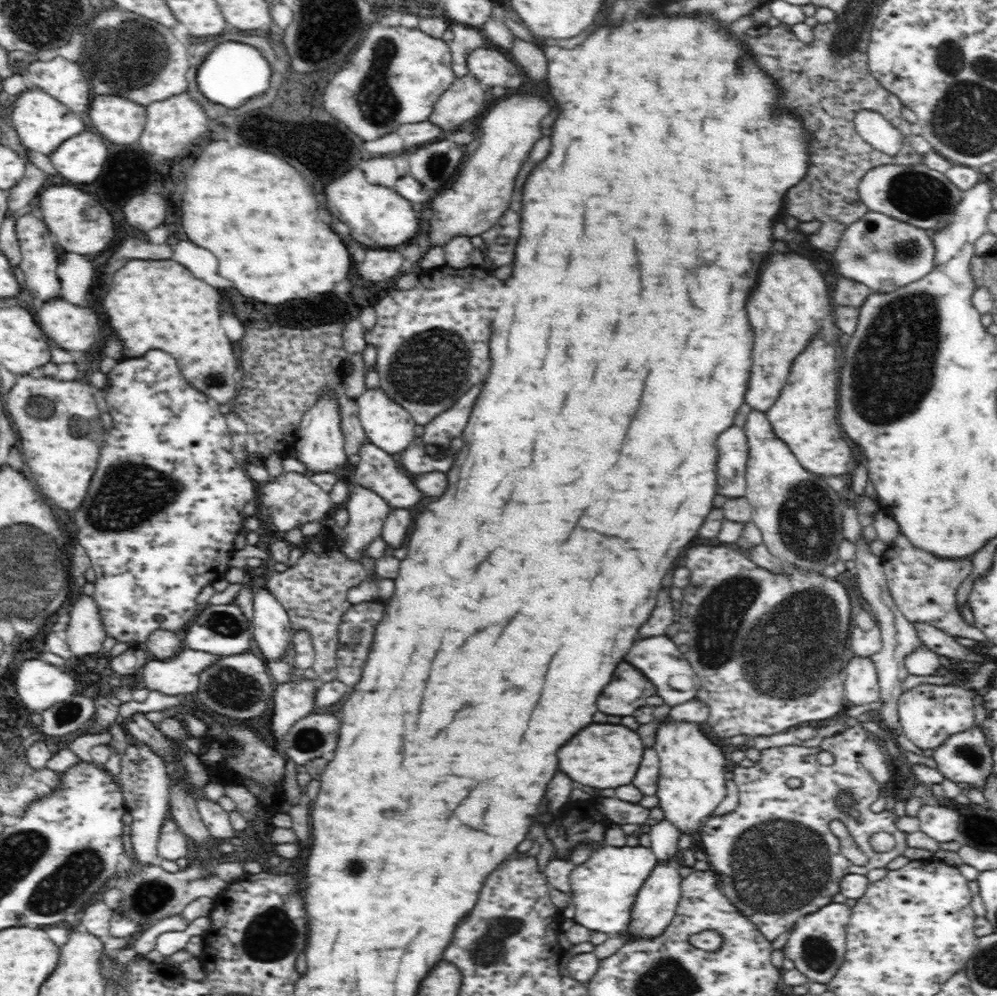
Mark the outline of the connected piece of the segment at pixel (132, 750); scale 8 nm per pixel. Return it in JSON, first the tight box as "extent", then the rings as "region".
{"extent":[119,741,170,866],"region":[[[130,741],[125,753],[121,755],[119,784],[126,805],[130,809],[130,830],[132,830],[133,858],[140,866],[157,863],[158,846],[162,825],[169,816],[170,778],[165,760],[151,751],[150,746]]]}

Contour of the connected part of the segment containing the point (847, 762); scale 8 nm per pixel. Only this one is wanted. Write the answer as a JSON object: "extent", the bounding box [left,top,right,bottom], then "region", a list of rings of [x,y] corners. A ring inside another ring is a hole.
{"extent":[700,723,906,943],"region":[[[859,723],[854,727],[846,729],[842,733],[833,736],[826,736],[821,740],[819,746],[802,746],[798,744],[788,744],[786,746],[771,747],[762,750],[762,760],[756,762],[750,768],[736,768],[734,770],[734,782],[738,787],[738,798],[740,798],[735,810],[727,814],[711,816],[703,822],[700,828],[700,840],[704,848],[703,857],[714,866],[712,870],[717,874],[721,889],[730,899],[742,915],[746,916],[771,943],[780,934],[790,931],[798,919],[810,914],[804,912],[804,906],[820,894],[824,888],[824,898],[838,894],[840,880],[847,874],[866,875],[874,868],[886,868],[886,864],[894,860],[896,856],[906,853],[906,833],[898,830],[895,823],[894,809],[884,809],[880,813],[870,809],[873,802],[880,796],[882,784],[878,783],[872,774],[864,767],[861,760],[863,744],[868,736]],[[821,750],[828,750],[834,756],[832,765],[821,764],[816,755]],[[789,778],[799,778],[802,781],[801,787],[791,789],[787,785]],[[844,794],[849,794],[853,800],[853,808],[858,812],[858,818],[850,817],[848,811],[842,811],[836,807],[836,800],[840,800]],[[838,819],[844,823],[848,832],[856,842],[858,848],[868,856],[868,862],[863,866],[858,866],[846,859],[840,853],[840,841],[830,829],[830,822]],[[876,832],[888,832],[895,838],[895,846],[887,852],[876,852],[870,845],[870,837]],[[828,852],[830,852],[830,864],[832,872],[824,874],[822,870],[828,868]]]}

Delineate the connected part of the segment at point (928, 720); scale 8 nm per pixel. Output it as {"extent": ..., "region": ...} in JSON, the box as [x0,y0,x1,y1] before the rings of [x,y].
{"extent":[898,683,976,750],"region":[[[920,683],[898,699],[899,719],[906,738],[922,750],[942,746],[952,734],[964,732],[974,725],[974,697],[976,691],[961,685]]]}

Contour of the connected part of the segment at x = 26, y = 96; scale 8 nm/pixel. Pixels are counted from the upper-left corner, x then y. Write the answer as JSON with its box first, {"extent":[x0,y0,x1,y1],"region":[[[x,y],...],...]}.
{"extent":[11,87,86,156],"region":[[[31,87],[17,95],[13,107],[11,124],[21,144],[46,156],[52,156],[65,140],[72,139],[86,130],[83,120],[76,113],[69,112],[59,100],[38,87]]]}

